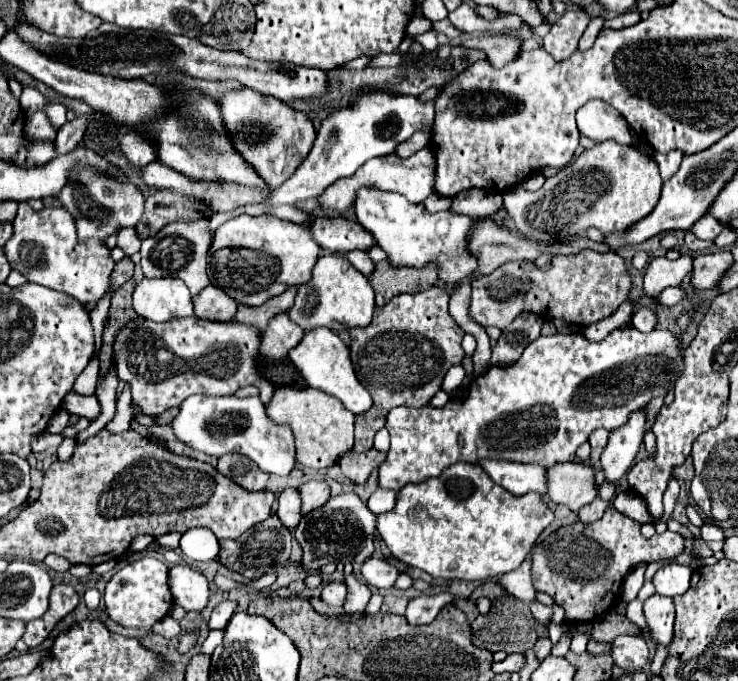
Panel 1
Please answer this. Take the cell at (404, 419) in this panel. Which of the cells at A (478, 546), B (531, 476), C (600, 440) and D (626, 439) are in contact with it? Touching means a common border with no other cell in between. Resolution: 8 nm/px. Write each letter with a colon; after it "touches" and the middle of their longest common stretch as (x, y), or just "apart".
A: touches (438, 475)
B: touches (513, 461)
C: touches (596, 429)
D: touches (628, 418)

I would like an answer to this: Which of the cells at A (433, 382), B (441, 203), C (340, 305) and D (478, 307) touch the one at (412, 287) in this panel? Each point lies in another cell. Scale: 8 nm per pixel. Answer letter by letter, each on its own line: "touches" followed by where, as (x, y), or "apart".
A: touches (405, 293)
B: apart
C: touches (373, 291)
D: apart

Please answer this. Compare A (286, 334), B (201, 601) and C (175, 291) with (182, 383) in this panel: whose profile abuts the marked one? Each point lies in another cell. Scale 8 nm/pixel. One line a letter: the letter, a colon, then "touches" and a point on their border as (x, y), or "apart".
A: touches (260, 345)
B: apart
C: touches (167, 320)

